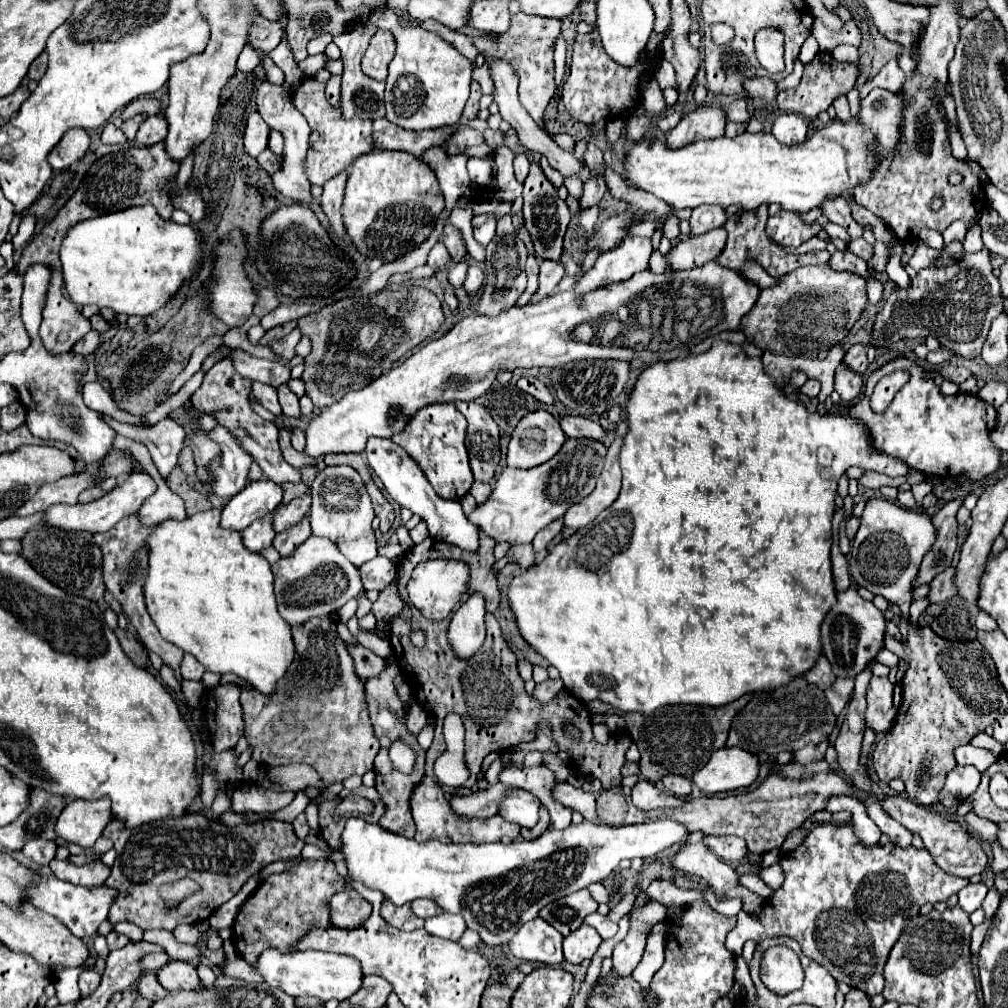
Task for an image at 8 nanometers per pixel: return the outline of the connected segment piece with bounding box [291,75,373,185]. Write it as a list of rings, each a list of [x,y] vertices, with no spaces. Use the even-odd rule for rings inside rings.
[[[305,75],[299,87],[291,95],[293,105],[305,115],[307,123],[319,133],[319,141],[309,147],[307,157],[303,161],[307,179],[311,185],[323,185],[339,171],[343,171],[353,159],[365,155],[373,149],[371,145],[371,121],[367,119],[343,119],[337,109],[333,109],[325,97],[325,83],[319,83],[315,77]]]

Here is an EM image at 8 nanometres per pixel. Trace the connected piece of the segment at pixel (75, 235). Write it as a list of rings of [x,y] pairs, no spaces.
[[[139,205],[123,209],[119,213],[79,221],[67,231],[59,253],[63,283],[75,305],[83,307],[93,303],[99,309],[109,307],[117,313],[145,317],[161,309],[181,287],[181,283],[191,275],[191,269],[195,269],[199,261],[199,235],[195,233],[195,229],[191,229],[191,225],[179,225],[175,221],[163,219],[153,205]]]

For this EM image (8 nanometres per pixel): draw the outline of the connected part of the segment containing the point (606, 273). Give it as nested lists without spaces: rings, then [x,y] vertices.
[[[627,237],[619,249],[613,249],[613,253],[603,253],[603,257],[599,257],[595,265],[577,281],[575,295],[585,295],[593,289],[631,279],[633,273],[649,267],[651,253],[651,239]]]

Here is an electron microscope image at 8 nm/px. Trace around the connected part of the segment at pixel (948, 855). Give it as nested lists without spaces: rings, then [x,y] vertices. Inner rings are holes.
[[[885,797],[881,803],[887,809],[887,813],[891,813],[891,817],[895,817],[911,833],[919,833],[923,837],[923,843],[929,849],[933,861],[945,873],[969,879],[973,875],[979,875],[987,867],[989,859],[987,859],[987,853],[985,853],[981,841],[975,835],[971,835],[967,829],[963,829],[955,819],[949,819],[949,817],[935,813],[935,811],[929,811],[929,809],[909,801],[905,797]]]

